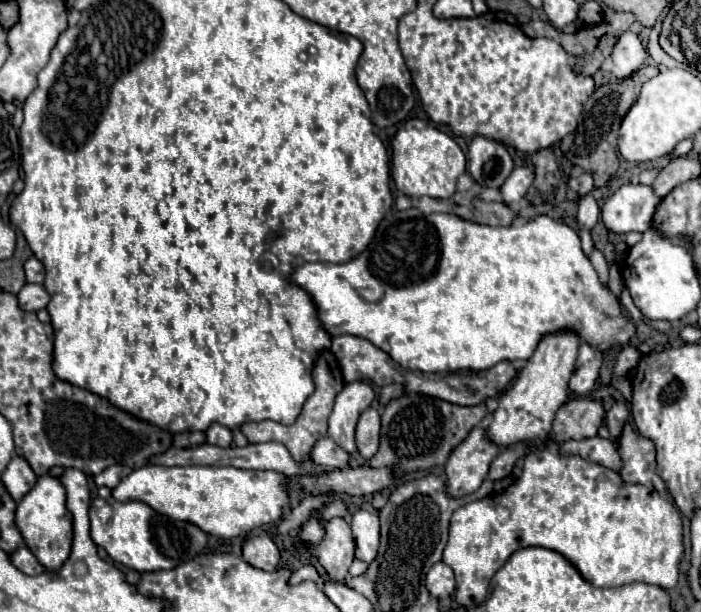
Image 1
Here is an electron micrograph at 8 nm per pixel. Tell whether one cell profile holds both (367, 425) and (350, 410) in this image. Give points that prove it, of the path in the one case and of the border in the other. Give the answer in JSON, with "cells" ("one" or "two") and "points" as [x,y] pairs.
{"cells":"two","points":[[357,454],[357,446],[355,443],[355,429],[358,420],[360,419],[362,412],[365,412],[368,408],[371,408],[374,405]]}

